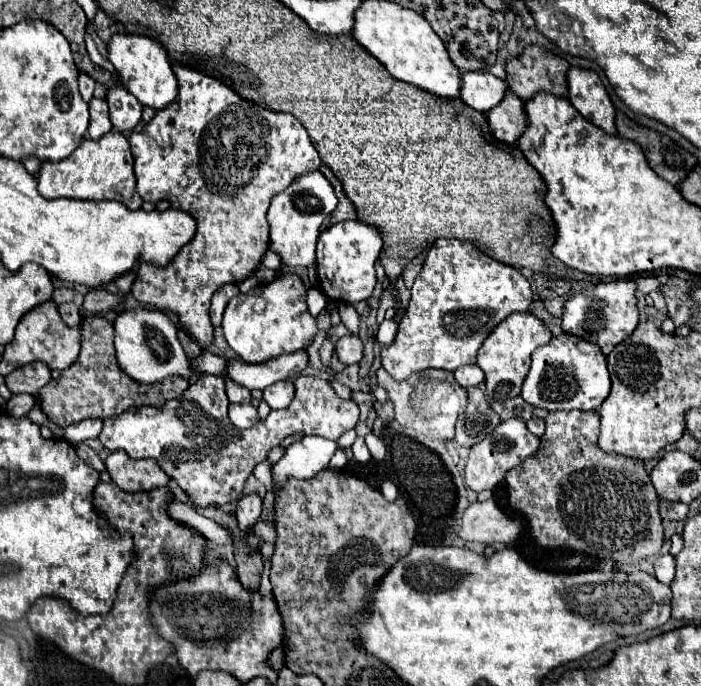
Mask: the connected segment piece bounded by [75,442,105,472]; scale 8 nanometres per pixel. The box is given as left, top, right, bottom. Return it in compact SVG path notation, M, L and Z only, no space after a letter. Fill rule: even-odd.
M85 442L77 444L75 450L77 450L77 456L79 456L81 460L85 460L89 466L93 466L93 468L99 470L99 472L105 472L105 462L103 462L103 460L97 456L97 452L95 452L93 448L89 448Z

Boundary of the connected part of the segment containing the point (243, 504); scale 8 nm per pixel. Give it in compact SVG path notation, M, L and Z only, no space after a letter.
M247 494L239 500L237 504L237 522L239 522L239 528L241 530L247 530L249 524L255 524L261 516L261 496L257 494Z

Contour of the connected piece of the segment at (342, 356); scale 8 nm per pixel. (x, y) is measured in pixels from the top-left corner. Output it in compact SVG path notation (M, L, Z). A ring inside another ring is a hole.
M347 334L337 340L335 354L343 364L357 364L363 358L363 342L355 334Z

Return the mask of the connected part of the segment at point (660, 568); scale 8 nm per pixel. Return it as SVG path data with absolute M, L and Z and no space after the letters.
M659 554L655 560L655 576L663 584L671 584L675 576L675 560L671 554Z

